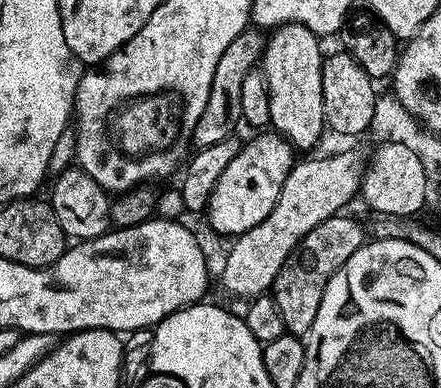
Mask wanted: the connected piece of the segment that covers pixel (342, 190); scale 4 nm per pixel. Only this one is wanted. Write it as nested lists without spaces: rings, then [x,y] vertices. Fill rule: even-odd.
[[[355,150],[346,153],[333,153],[330,157],[313,157],[310,161],[298,160],[293,169],[283,179],[283,191],[271,207],[271,215],[263,219],[251,231],[236,234],[233,246],[225,257],[225,266],[221,269],[221,285],[233,297],[252,299],[268,294],[275,279],[287,263],[291,251],[295,251],[301,240],[319,223],[338,216],[341,209],[352,197],[361,191],[361,177],[365,173],[366,158],[360,157]]]

